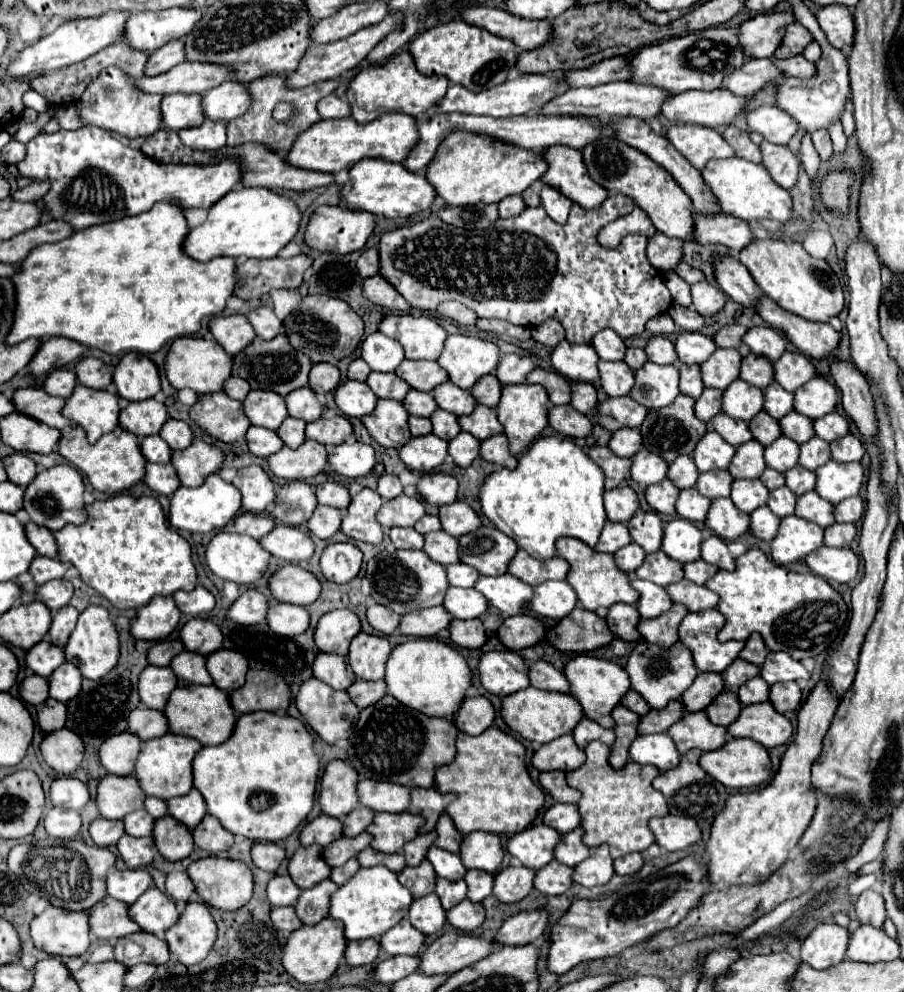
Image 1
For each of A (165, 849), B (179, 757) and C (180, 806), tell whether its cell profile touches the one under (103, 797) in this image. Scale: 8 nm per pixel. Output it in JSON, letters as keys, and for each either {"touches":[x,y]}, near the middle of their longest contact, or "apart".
{"A":"apart","B":{"touches":[139,785]},"C":"apart"}

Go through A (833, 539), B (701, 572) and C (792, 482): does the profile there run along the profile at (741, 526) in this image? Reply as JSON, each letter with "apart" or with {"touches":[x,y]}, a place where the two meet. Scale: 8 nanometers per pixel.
{"A":"apart","B":"apart","C":"apart"}

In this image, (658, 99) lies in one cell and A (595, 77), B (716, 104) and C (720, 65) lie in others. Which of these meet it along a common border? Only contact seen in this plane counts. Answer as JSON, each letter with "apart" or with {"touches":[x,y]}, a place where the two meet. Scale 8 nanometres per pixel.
{"A":{"touches":[598,84]},"B":{"touches":[663,104]},"C":{"touches":[652,85]}}

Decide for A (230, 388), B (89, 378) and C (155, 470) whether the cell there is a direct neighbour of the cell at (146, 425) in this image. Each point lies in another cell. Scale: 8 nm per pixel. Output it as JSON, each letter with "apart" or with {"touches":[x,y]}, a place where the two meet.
{"A":"apart","B":"apart","C":"apart"}

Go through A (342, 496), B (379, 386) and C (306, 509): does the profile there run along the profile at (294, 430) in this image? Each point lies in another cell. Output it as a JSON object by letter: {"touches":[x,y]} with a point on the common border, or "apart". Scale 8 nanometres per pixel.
{"A":"apart","B":"apart","C":"apart"}

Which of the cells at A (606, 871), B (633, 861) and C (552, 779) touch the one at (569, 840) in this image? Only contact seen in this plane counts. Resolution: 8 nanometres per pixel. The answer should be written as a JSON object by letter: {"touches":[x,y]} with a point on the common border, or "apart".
{"A":{"touches":[583,859]},"B":"apart","C":"apart"}

